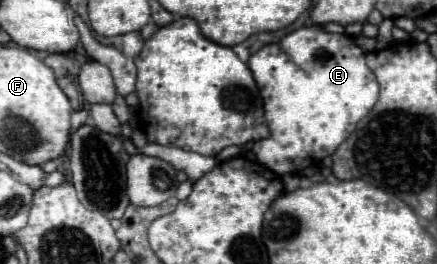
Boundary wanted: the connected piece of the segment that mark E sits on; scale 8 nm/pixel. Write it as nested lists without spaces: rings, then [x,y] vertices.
[[[304,26],[290,32],[286,38],[260,48],[248,60],[256,84],[264,100],[264,116],[270,128],[270,138],[258,140],[252,146],[256,160],[276,174],[298,174],[304,168],[318,164],[354,132],[356,124],[374,108],[378,100],[378,82],[364,60],[362,48],[346,34],[330,34],[318,26]]]

